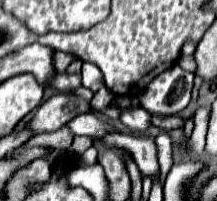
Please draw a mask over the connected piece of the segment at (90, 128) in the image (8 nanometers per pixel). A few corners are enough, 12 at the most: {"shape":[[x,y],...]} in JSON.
{"shape":[[92,112],[66,126],[74,136],[100,138],[118,131]]}

